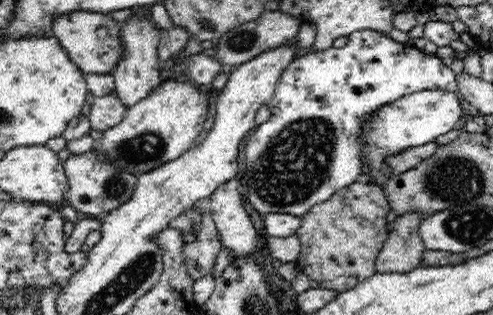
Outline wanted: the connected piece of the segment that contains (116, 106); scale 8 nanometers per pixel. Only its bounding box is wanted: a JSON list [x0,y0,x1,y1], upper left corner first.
[87,90,126,133]

